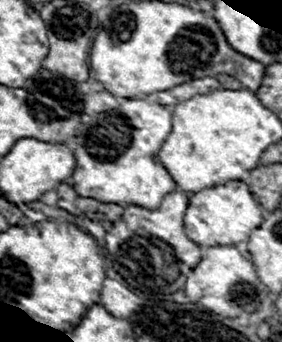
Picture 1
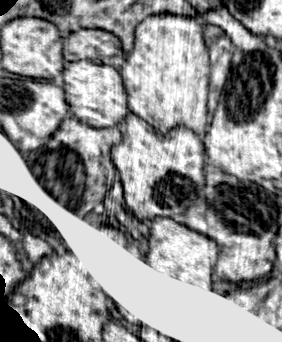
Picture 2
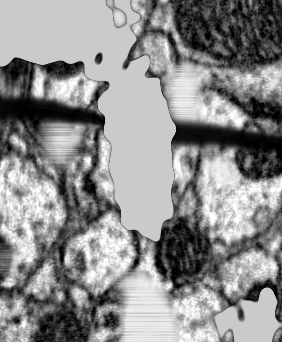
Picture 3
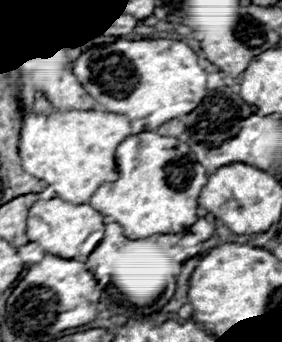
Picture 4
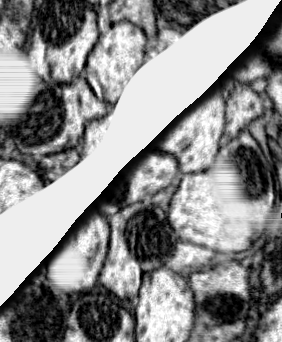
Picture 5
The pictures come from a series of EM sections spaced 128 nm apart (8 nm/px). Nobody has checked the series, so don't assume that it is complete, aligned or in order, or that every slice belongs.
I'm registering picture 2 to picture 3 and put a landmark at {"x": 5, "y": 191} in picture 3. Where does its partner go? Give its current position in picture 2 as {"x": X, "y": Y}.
{"x": 48, "y": 295}

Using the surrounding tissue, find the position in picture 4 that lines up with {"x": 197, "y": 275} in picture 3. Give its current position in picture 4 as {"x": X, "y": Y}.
{"x": 240, "y": 96}

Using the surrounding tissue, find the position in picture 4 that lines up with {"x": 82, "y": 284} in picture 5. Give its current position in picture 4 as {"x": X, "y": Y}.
{"x": 271, "y": 188}

